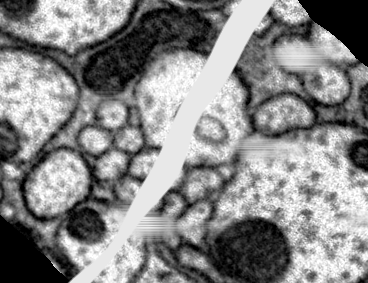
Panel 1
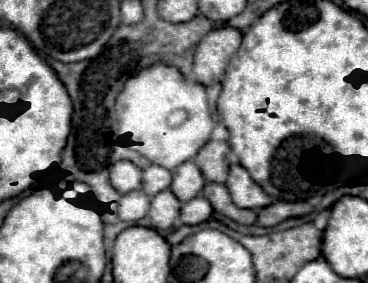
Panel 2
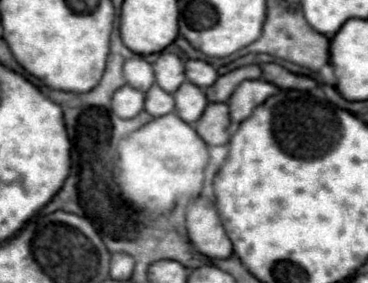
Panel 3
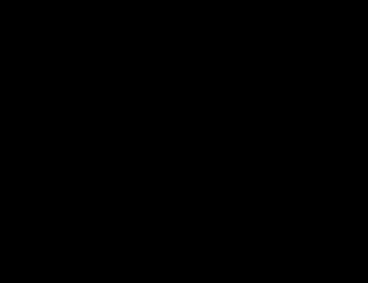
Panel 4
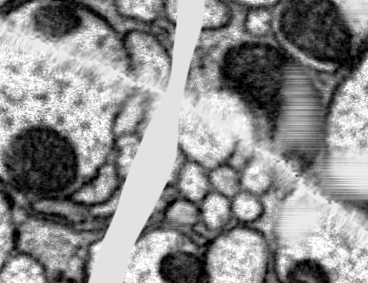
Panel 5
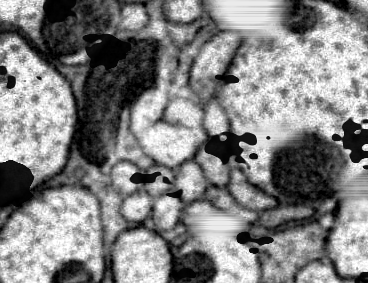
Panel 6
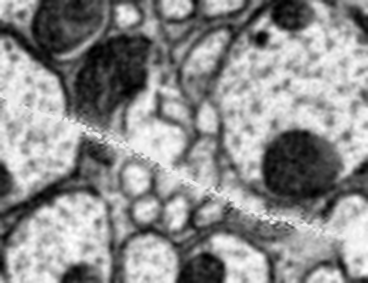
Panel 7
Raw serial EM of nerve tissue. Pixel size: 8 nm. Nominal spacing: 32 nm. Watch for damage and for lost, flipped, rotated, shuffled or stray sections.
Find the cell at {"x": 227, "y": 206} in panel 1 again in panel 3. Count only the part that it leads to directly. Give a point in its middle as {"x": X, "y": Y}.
{"x": 305, "y": 195}

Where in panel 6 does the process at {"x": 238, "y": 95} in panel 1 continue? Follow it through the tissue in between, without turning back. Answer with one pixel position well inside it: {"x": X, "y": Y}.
{"x": 170, "y": 133}

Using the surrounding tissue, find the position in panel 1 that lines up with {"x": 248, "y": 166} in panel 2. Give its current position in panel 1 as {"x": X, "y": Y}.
{"x": 217, "y": 212}

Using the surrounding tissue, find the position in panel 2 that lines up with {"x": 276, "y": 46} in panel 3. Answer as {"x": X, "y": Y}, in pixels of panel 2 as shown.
{"x": 269, "y": 244}

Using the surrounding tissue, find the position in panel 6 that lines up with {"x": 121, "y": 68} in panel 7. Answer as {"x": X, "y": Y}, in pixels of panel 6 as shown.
{"x": 130, "y": 71}

